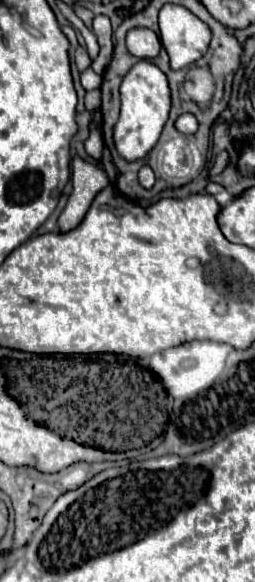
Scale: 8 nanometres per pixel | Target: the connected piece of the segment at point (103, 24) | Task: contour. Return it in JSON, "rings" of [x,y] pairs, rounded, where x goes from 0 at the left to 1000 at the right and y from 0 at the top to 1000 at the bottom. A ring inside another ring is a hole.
{"rings":[[[376,27],[369,38],[361,38],[361,55],[392,76],[392,93],[376,100],[376,113],[369,124],[376,127],[400,127],[408,124],[408,113],[431,107],[439,100],[439,45],[431,45],[431,31],[424,27]]]}

